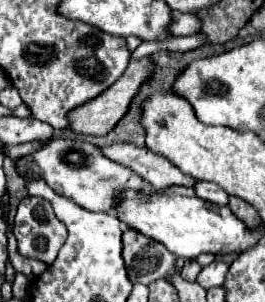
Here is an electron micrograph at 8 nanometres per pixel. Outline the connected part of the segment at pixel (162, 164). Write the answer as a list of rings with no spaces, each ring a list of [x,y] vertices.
[[[115,143],[115,145],[109,145],[109,147],[103,147],[103,155],[107,155],[109,159],[133,169],[147,183],[151,183],[155,189],[165,189],[169,185],[191,187],[195,183],[193,177],[181,173],[165,157],[161,157],[161,155],[157,155],[157,153],[153,153],[145,147]]]

